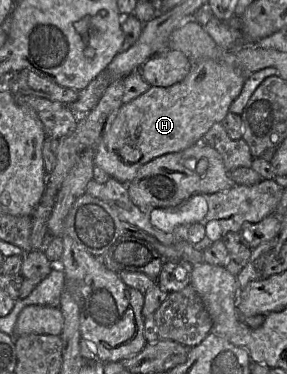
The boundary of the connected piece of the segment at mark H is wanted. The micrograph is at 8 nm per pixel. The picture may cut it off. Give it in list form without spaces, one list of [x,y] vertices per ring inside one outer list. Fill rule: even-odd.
[[[205,59],[195,62],[189,74],[181,82],[169,87],[151,86],[135,100],[123,104],[109,130],[103,135],[94,155],[99,171],[123,184],[130,183],[141,166],[160,156],[183,151],[202,141],[215,123],[222,123],[229,107],[242,91],[246,77],[238,69],[224,62]]]

